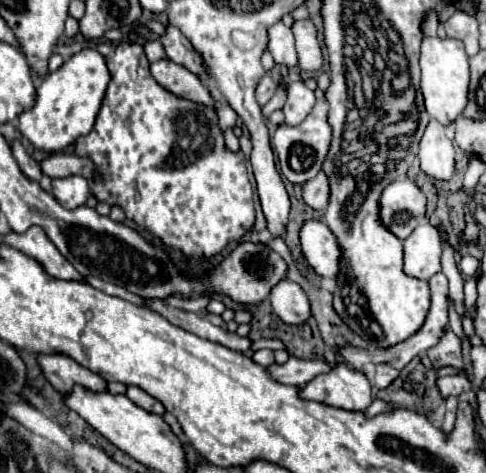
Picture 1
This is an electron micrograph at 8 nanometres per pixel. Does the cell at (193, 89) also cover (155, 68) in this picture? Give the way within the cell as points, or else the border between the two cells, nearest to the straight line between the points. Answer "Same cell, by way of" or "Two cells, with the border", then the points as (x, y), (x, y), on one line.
Same cell, by way of (186, 82)

